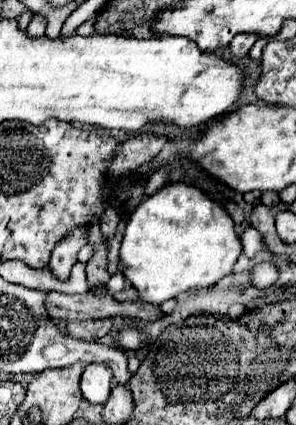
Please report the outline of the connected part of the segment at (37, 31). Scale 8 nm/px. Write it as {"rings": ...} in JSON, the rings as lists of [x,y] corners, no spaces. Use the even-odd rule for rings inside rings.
{"rings":[[[35,17],[31,19],[29,27],[27,27],[27,33],[31,37],[39,37],[39,35],[45,35],[45,27],[47,27],[47,19],[41,19],[41,17]]]}

